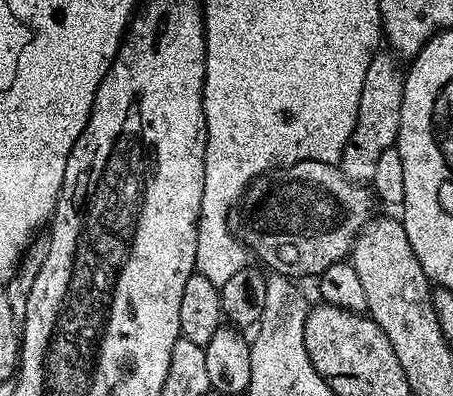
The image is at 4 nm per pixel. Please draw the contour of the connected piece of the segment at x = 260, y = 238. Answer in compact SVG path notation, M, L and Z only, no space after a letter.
M301 160L298 164L281 166L258 176L232 209L231 227L237 239L256 259L258 256L262 260L260 263L270 273L286 278L317 278L323 270L327 270L327 266L345 260L352 253L353 243L362 226L374 219L373 204L375 200L370 189L364 184L350 182L337 164Z

